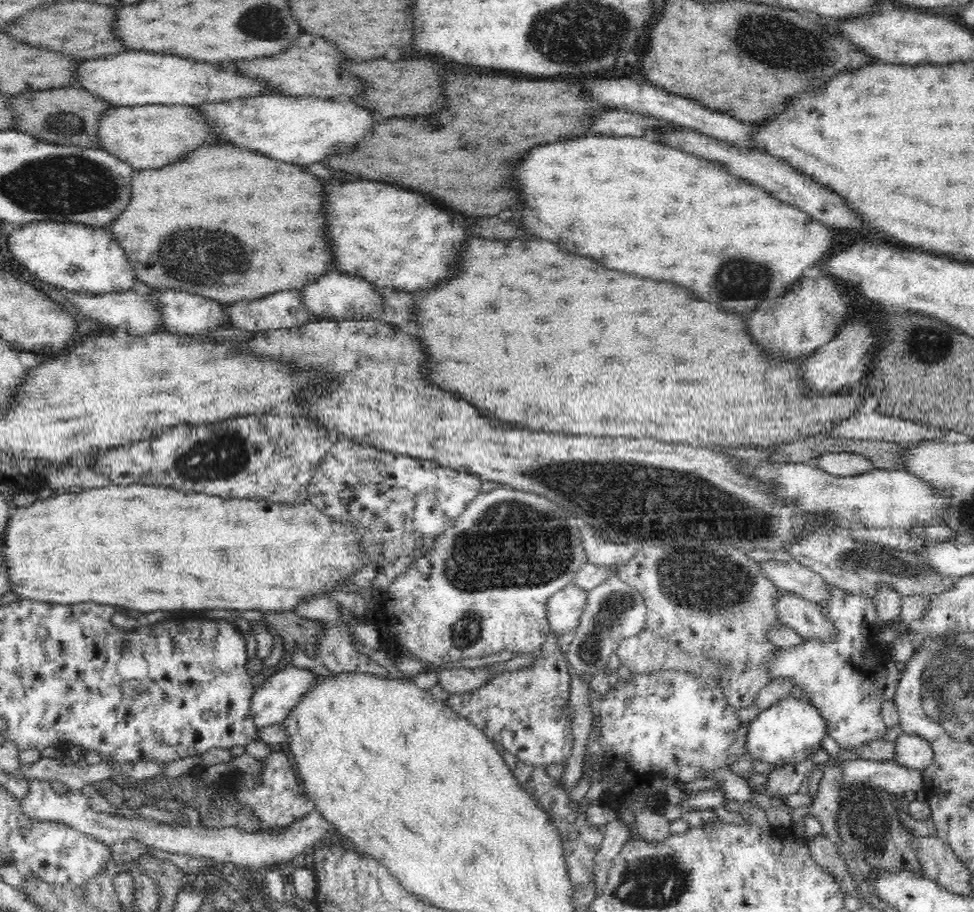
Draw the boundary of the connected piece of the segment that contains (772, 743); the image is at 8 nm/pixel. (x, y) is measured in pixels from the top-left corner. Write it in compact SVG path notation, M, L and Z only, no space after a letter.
M804 696L786 697L760 712L751 722L747 742L754 761L782 766L811 759L822 749L826 736L829 736L829 723L815 704Z

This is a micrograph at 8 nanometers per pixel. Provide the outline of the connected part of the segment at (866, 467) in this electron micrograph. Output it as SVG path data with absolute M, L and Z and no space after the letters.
M848 451L828 452L822 458L817 458L816 464L837 477L856 476L877 469L874 459Z

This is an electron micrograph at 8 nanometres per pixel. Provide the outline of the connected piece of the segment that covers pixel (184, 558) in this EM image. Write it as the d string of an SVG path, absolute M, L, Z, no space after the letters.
M110 483L105 487L84 489L78 493L54 495L45 500L37 499L29 507L18 507L11 512L6 536L8 571L11 572L12 592L19 598L44 601L54 604L98 603L142 612L156 610L260 610L263 614L290 612L310 599L323 594L338 592L346 584L354 584L354 576L362 568L380 570L385 564L378 555L374 557L364 551L363 532L360 523L351 520L338 520L317 508L310 499L302 504L289 504L288 501L254 499L252 497L223 497L205 492L185 491L173 486L160 486L144 483L121 485Z

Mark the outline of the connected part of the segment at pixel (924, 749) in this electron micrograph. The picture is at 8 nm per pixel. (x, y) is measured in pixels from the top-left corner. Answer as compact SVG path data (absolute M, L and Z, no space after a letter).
M902 734L896 741L898 763L913 770L926 771L933 765L935 751L932 744L914 734Z

